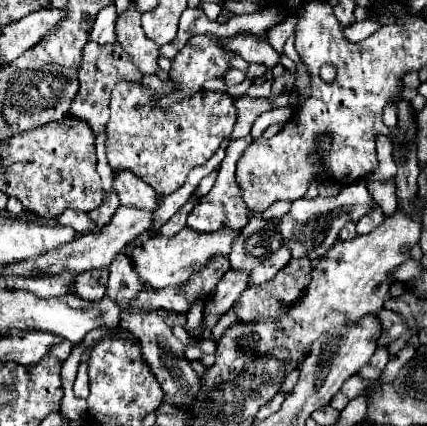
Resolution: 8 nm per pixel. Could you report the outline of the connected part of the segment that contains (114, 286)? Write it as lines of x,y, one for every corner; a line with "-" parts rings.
126,253
116,255
114,263
110,265
110,279
108,279
108,287
106,287
106,295
110,299
116,299
118,303
126,305
128,301
132,301
146,285
142,285
138,281
138,275
132,267
132,261
128,259

